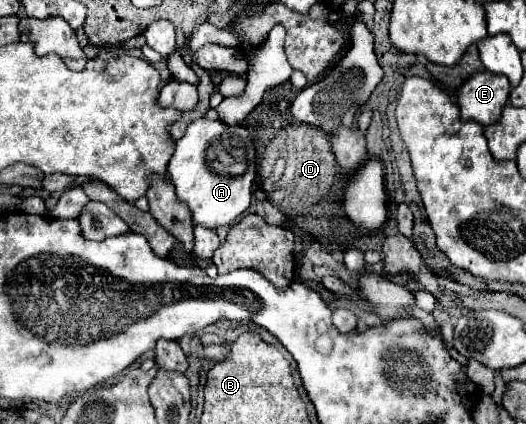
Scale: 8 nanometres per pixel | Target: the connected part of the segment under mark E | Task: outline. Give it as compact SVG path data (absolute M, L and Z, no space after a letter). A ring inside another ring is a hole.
M480 71L474 73L458 91L458 107L464 121L476 121L482 127L498 121L502 107L508 103L508 77Z

